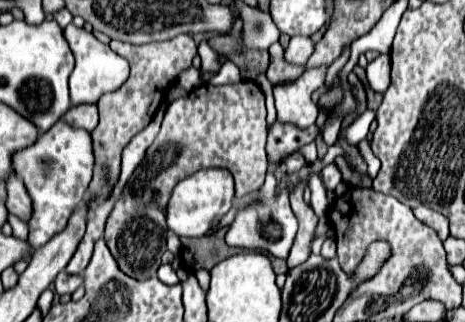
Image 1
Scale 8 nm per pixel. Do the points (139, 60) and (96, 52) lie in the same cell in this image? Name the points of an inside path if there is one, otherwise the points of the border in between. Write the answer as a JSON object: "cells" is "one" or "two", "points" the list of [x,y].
{"cells":"two","points":[[97,104],[103,95],[120,89],[123,83],[127,82],[130,75],[130,65],[127,58],[115,53],[110,45]]}

